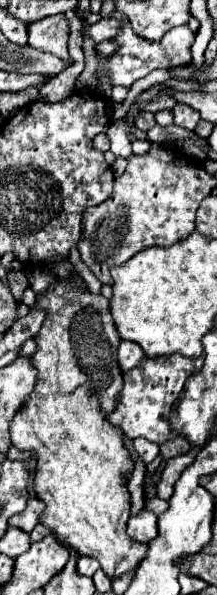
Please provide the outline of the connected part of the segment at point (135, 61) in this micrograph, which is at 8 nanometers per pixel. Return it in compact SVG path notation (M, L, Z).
M126 23L122 33L114 39L118 41L118 53L114 53L114 57L110 57L110 65L106 65L106 69L110 69L110 79L112 85L124 85L124 87L132 87L132 83L144 75L148 75L154 69L170 69L174 65L188 65L190 63L190 45L194 43L194 33L190 27L180 25L170 29L160 41L150 41L144 39L140 35L136 35L130 25Z

